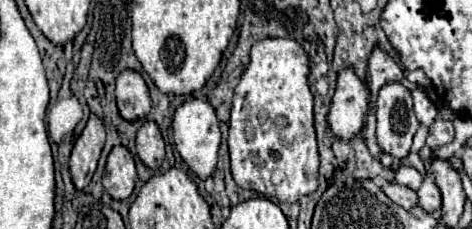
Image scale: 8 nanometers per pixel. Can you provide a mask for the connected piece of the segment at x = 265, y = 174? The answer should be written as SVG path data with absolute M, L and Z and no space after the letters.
M267 37L251 47L249 65L233 93L227 139L233 179L239 187L275 197L283 203L299 201L317 189L319 151L309 69L305 49L293 39Z

